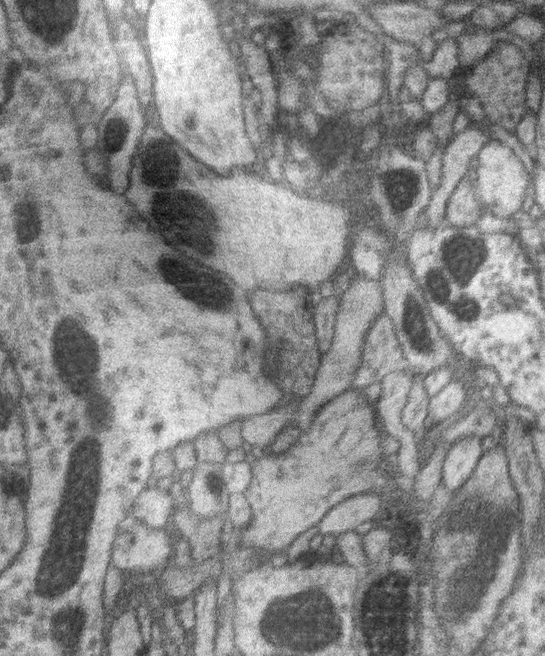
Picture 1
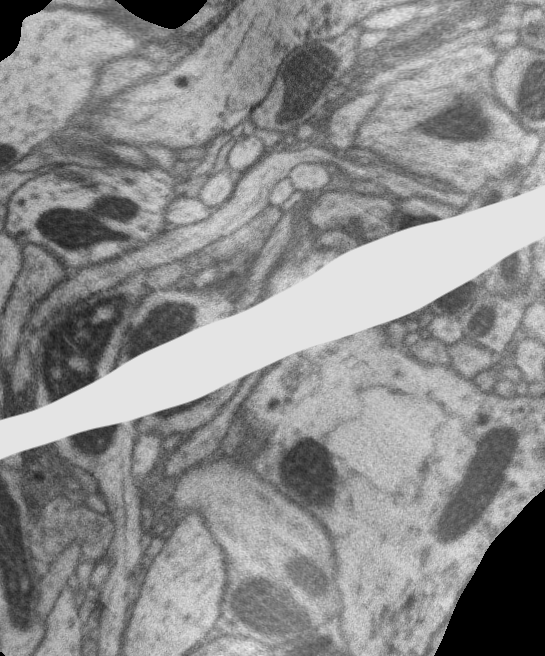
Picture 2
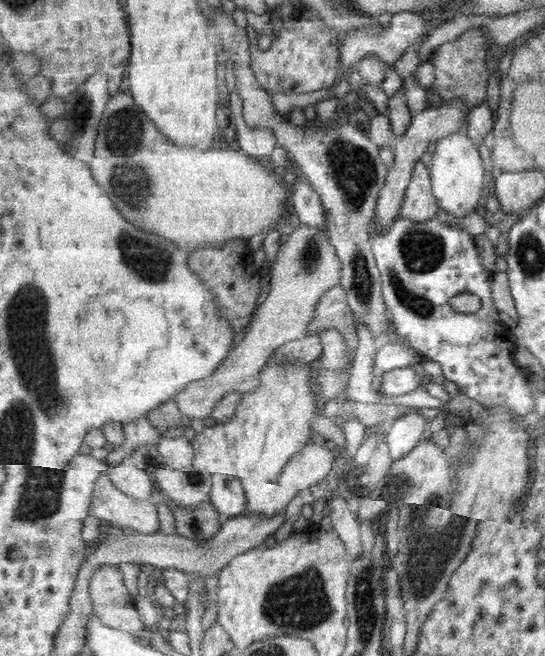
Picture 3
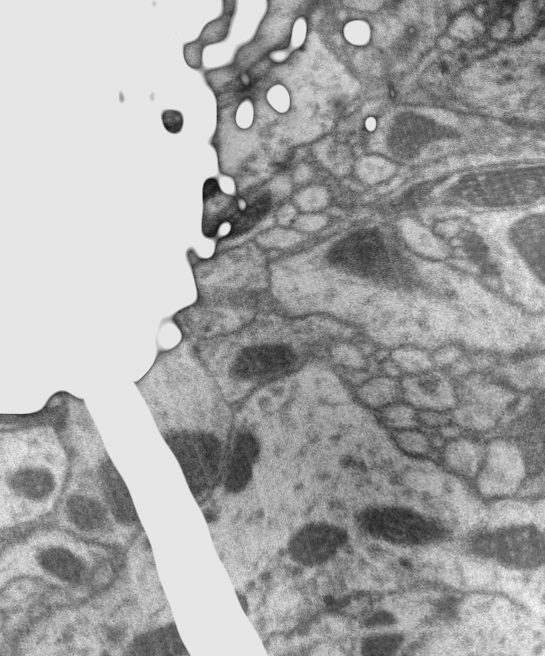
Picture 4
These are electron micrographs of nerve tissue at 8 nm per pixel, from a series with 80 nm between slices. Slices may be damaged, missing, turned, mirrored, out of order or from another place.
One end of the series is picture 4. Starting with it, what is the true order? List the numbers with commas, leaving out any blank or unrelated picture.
4, 1, 3, 2

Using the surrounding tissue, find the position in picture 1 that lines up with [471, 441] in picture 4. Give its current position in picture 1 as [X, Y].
[166, 508]

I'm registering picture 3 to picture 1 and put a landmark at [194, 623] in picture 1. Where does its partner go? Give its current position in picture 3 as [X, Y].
[188, 597]

